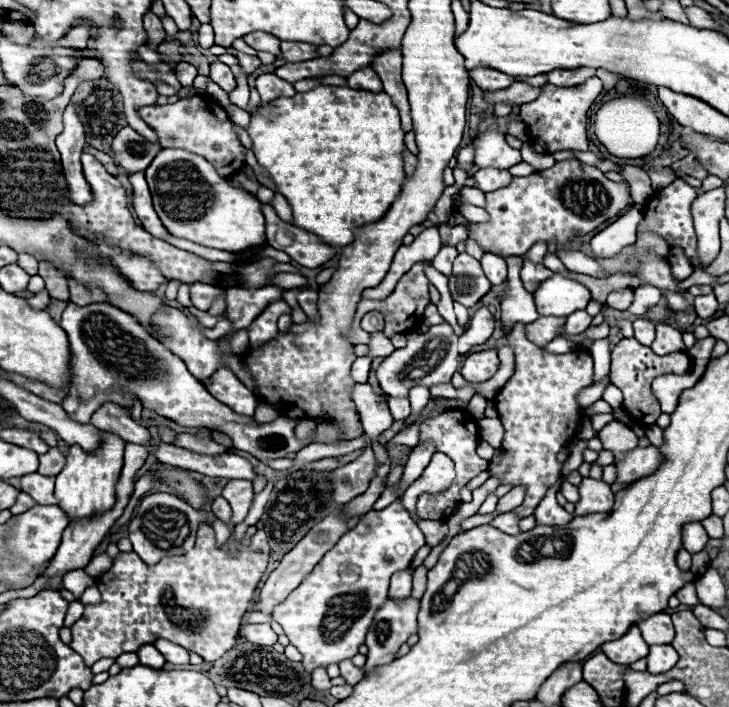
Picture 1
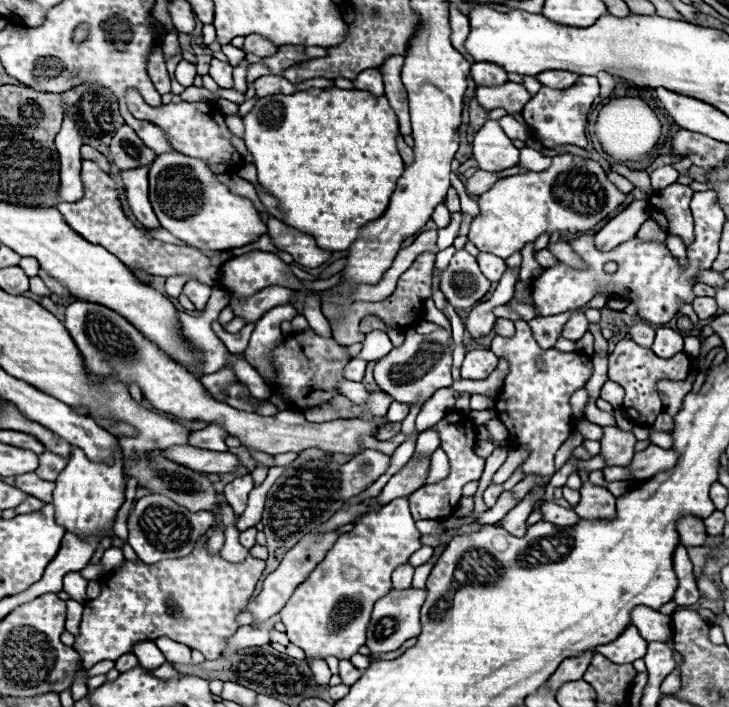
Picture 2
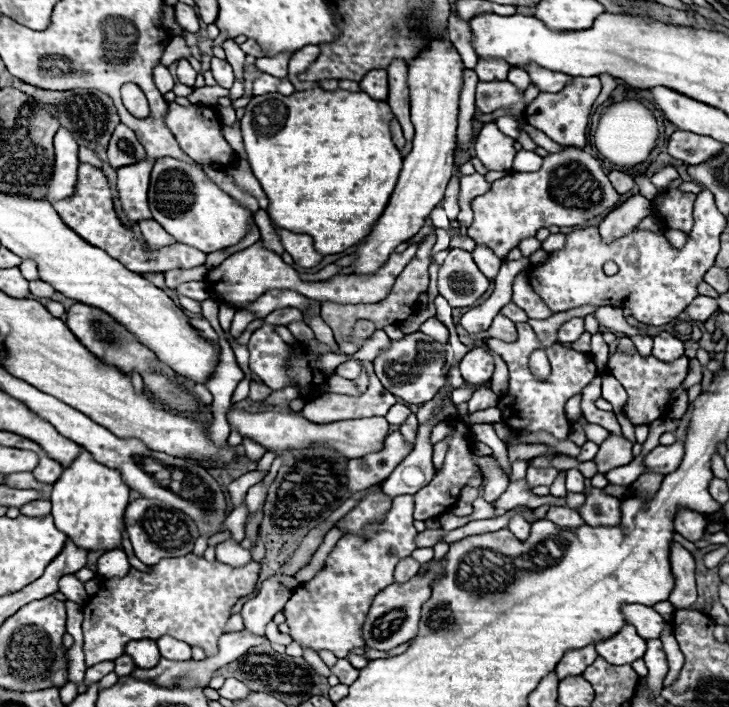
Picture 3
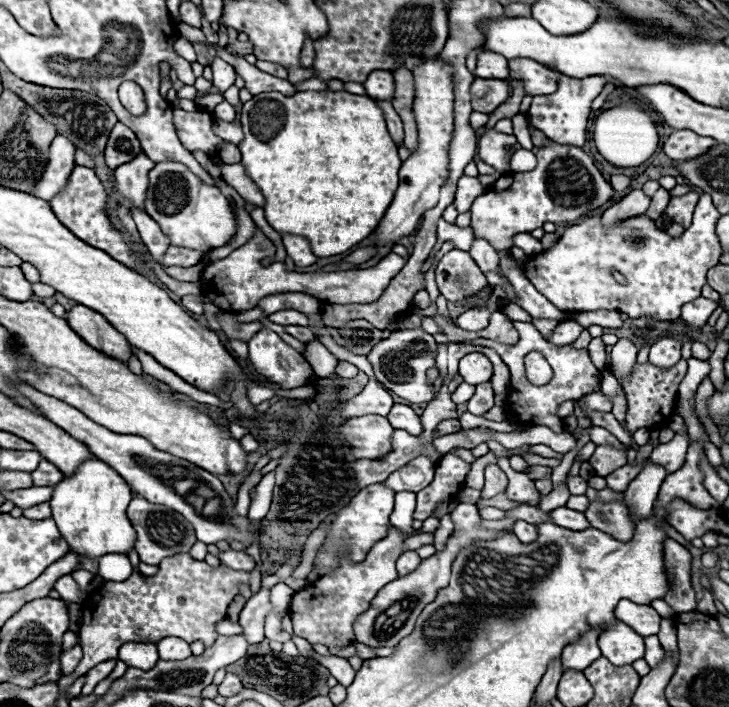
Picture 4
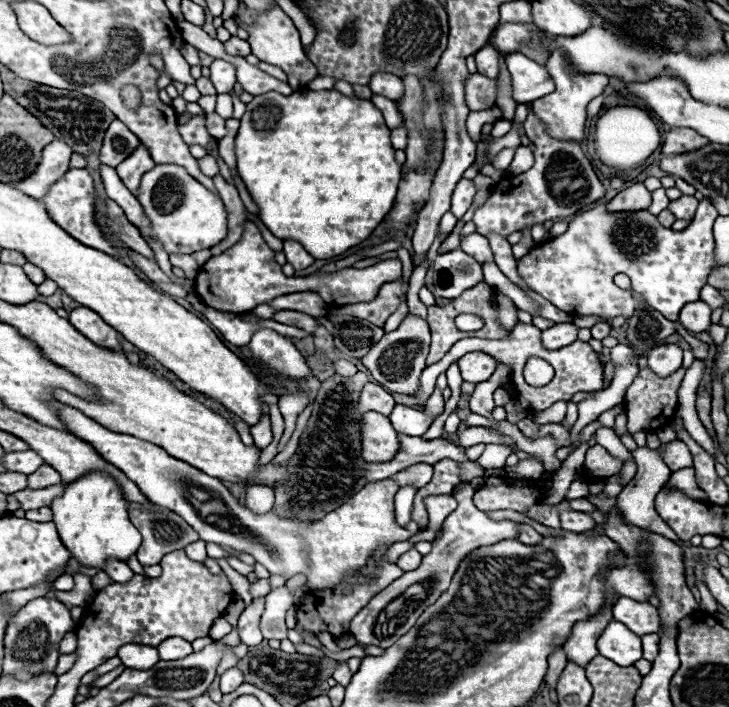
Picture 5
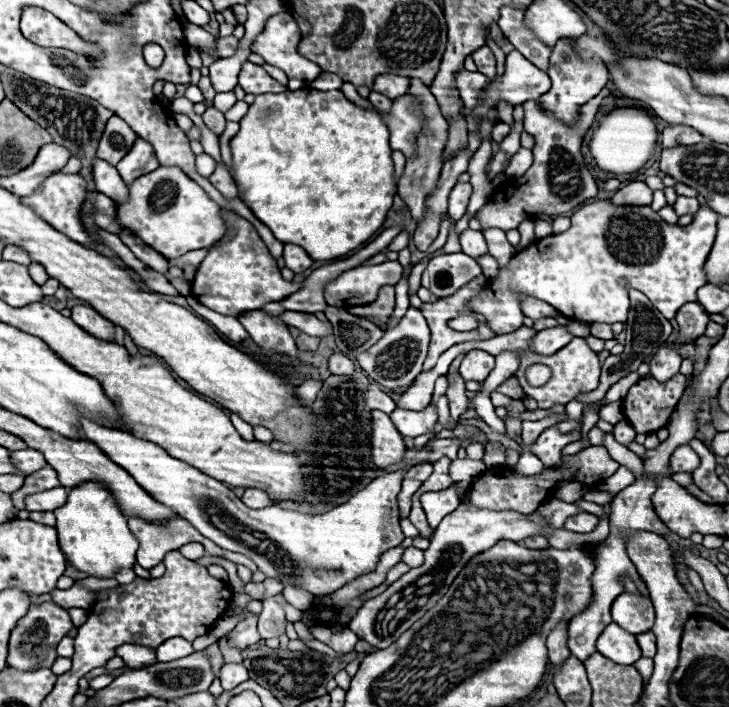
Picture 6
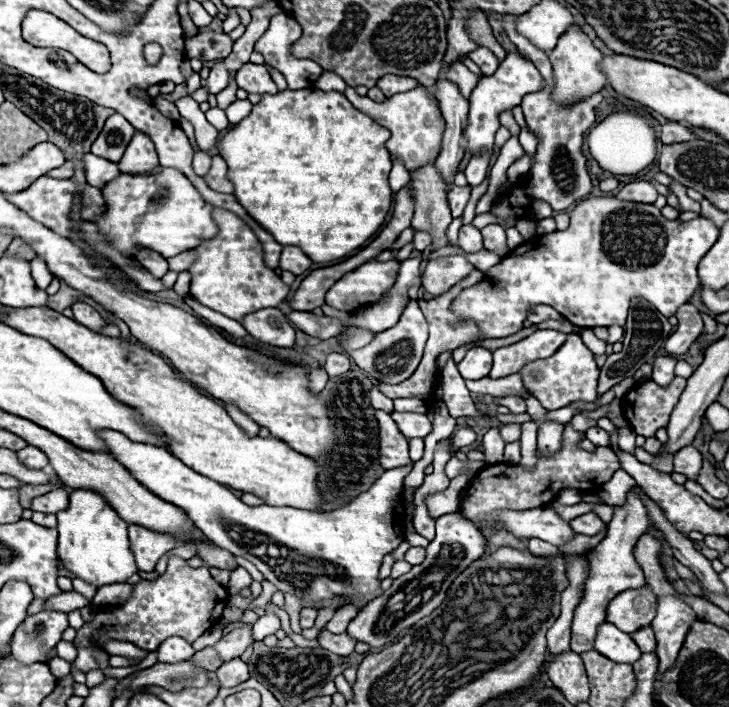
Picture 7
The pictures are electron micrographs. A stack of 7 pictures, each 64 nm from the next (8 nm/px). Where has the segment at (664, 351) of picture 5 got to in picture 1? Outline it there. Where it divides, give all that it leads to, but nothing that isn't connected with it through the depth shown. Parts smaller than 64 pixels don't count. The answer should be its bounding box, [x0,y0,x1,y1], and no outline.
[650,324,684,356]

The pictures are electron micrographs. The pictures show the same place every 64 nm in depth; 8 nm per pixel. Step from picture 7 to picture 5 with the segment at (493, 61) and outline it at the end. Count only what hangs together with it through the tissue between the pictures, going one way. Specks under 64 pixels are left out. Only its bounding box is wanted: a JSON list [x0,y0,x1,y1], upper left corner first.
[474,46,498,78]

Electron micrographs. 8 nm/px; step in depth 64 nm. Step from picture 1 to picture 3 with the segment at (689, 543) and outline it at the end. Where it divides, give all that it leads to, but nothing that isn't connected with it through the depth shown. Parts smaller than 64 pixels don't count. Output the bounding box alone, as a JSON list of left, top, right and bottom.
[674,508,708,542]

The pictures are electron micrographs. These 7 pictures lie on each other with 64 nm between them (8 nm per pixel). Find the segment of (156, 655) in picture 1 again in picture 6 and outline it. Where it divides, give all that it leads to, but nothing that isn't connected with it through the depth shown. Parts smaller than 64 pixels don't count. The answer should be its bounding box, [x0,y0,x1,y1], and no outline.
[116,644,156,668]

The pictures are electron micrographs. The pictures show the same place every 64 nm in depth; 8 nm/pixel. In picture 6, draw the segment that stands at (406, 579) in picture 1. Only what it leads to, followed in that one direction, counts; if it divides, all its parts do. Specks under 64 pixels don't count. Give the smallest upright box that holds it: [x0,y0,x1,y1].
[402,546,424,568]

